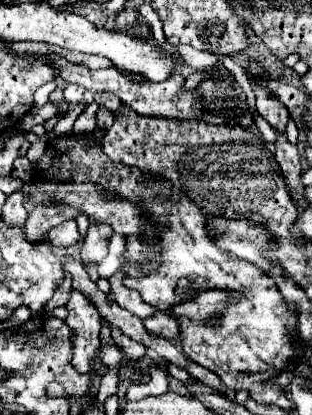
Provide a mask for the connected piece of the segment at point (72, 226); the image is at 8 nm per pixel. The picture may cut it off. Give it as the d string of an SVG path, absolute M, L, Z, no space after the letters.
M74 219L70 221L64 221L56 227L52 227L52 231L48 231L48 241L52 245L58 245L58 247L70 247L70 245L76 245L80 241L80 233L78 233L78 225Z

